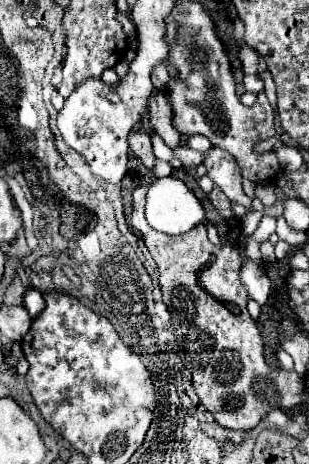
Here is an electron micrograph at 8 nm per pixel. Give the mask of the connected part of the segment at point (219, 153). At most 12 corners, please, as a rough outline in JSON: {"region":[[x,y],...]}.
{"region":[[209,149],[207,175],[230,200],[248,210],[241,169],[225,149]]}

